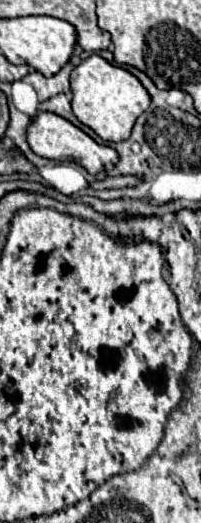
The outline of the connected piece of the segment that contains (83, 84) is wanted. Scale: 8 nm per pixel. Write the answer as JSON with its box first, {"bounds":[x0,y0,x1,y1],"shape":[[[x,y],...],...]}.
{"bounds":[71,55,151,141],"shape":[[[89,55],[71,71],[71,93],[75,117],[91,127],[103,141],[125,141],[131,135],[135,119],[149,107],[151,99],[135,75],[123,67],[107,63],[99,55]]]}

